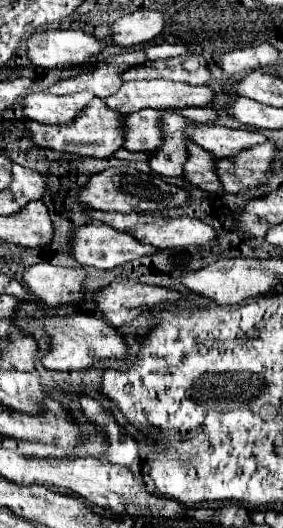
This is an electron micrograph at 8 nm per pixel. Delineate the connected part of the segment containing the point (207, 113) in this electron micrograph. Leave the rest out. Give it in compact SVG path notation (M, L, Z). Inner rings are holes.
M209 103L207 107L185 107L183 111L179 111L183 117L195 121L195 123L213 123L221 113L215 111L215 107Z

